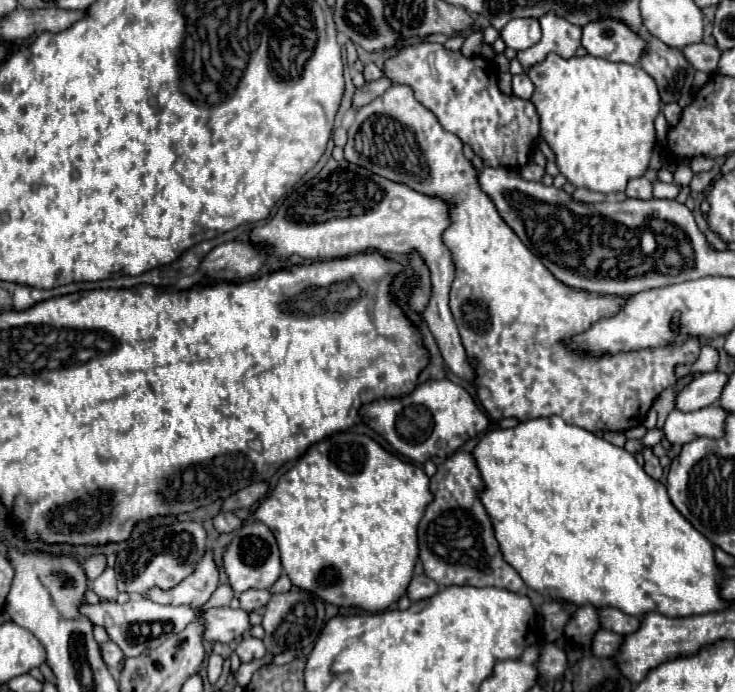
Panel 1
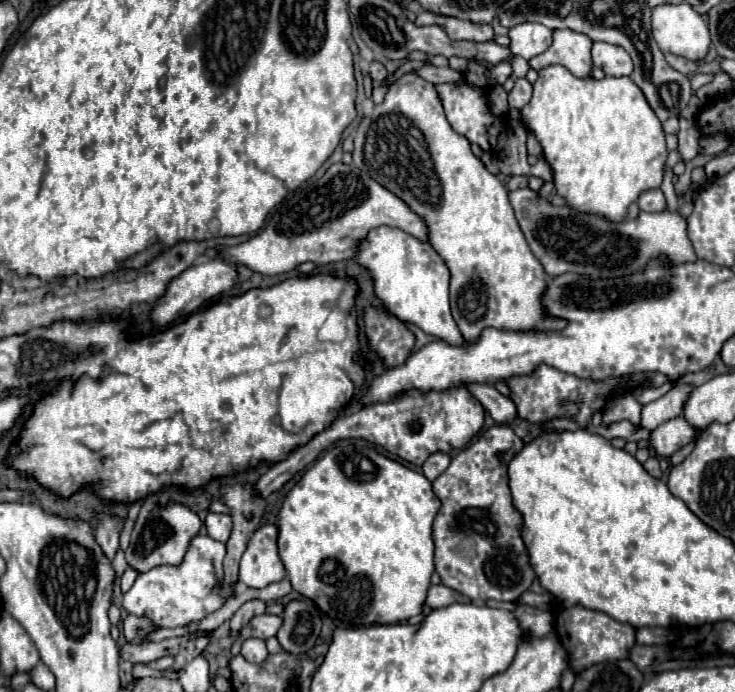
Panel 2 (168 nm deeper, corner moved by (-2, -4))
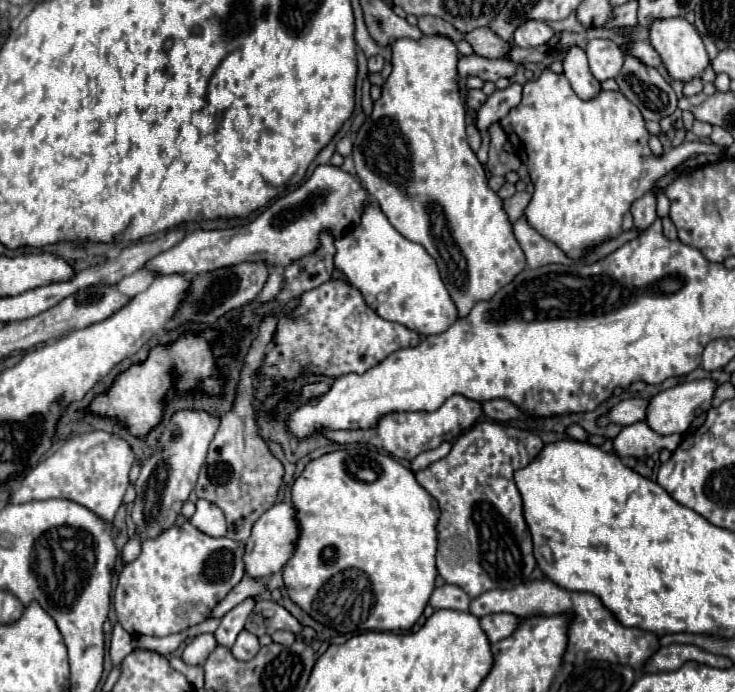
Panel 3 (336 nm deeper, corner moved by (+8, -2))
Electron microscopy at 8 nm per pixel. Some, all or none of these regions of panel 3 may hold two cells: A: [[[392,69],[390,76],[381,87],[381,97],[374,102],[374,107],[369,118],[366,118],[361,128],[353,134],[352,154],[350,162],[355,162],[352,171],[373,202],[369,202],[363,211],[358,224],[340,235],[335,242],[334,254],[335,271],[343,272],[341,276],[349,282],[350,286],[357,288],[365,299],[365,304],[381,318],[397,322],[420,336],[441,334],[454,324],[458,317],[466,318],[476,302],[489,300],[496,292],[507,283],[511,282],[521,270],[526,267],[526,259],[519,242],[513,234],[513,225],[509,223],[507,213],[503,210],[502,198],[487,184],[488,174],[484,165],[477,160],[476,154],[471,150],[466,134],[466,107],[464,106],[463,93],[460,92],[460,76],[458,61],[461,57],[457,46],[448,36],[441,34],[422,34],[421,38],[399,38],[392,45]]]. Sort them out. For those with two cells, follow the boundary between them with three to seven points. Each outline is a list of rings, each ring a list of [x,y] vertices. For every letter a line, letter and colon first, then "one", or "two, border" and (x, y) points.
A: two, border (373, 202), (398, 231), (408, 239), (420, 243), (433, 258), (458, 316)

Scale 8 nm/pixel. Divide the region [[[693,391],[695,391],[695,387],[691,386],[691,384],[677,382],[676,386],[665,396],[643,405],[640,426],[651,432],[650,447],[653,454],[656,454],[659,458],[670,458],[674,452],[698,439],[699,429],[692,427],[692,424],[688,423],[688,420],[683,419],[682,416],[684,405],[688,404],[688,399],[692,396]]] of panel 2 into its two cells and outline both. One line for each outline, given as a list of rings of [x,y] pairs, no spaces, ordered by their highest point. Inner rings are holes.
[[[676,383],[676,386],[665,396],[643,405],[640,426],[649,432],[655,431],[660,424],[679,418],[683,415],[684,405],[688,404],[695,387],[691,384]]]
[[[679,416],[679,418],[660,424],[659,428],[656,428],[650,435],[649,443],[653,454],[659,458],[670,458],[674,452],[686,444],[696,441],[700,431],[692,427],[692,424],[688,423],[687,419],[683,419],[683,416]]]

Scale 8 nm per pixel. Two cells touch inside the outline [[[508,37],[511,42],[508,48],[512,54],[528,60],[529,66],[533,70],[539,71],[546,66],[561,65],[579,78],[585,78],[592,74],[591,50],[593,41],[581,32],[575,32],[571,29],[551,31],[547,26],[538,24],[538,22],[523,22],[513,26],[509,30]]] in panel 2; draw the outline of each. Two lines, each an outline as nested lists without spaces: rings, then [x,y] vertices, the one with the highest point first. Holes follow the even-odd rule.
[[[523,22],[509,30],[510,51],[514,56],[530,60],[545,52],[552,43],[552,31],[538,22]]]
[[[558,29],[552,31],[552,38],[545,52],[528,60],[530,68],[539,71],[546,66],[561,65],[579,78],[592,74],[593,41],[588,36],[571,29]]]

